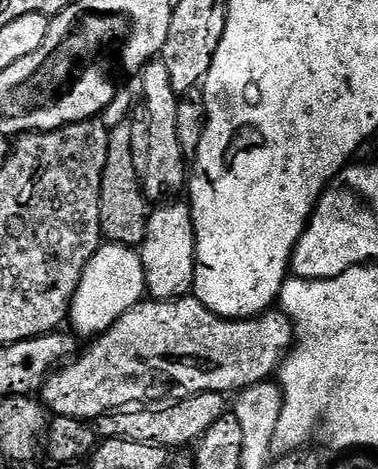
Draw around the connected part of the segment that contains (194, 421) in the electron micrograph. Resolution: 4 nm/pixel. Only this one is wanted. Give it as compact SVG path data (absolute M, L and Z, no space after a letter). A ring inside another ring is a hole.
M204 391L170 402L162 406L165 407L162 411L141 409L138 410L141 411L138 415L128 415L130 412L125 409L114 411L108 415L102 415L96 420L95 426L101 439L130 439L174 449L173 447L181 447L184 443L196 444L201 436L207 433L207 429L211 429L211 425L215 425L215 421L219 421L219 417L226 414L225 399L226 396L222 392Z

